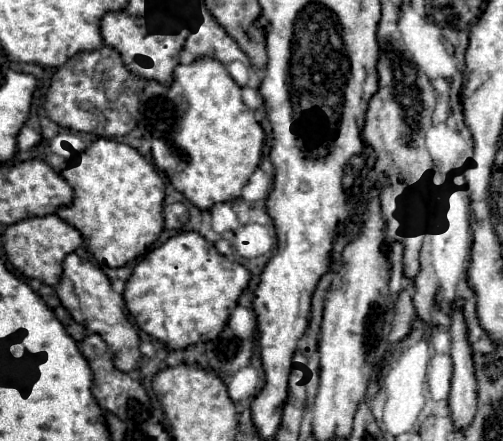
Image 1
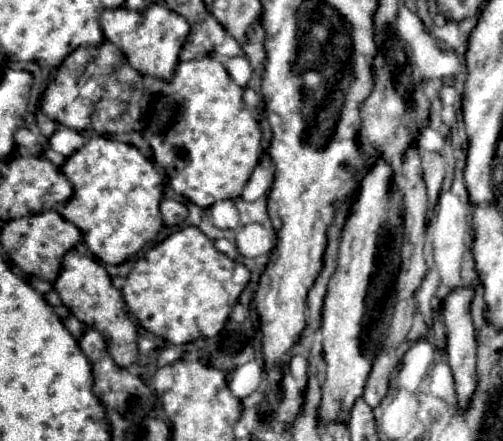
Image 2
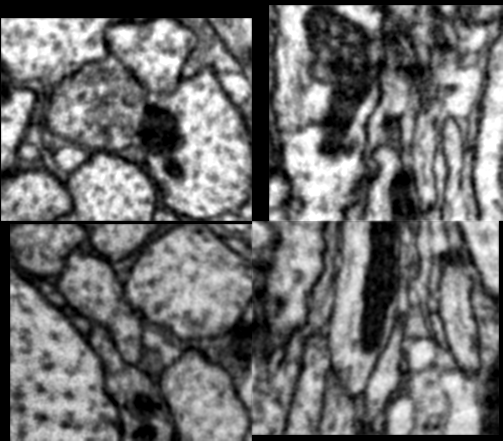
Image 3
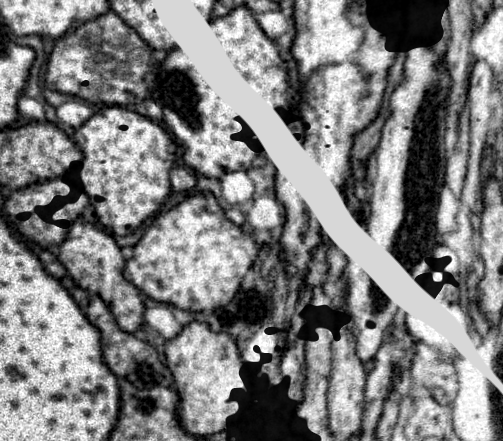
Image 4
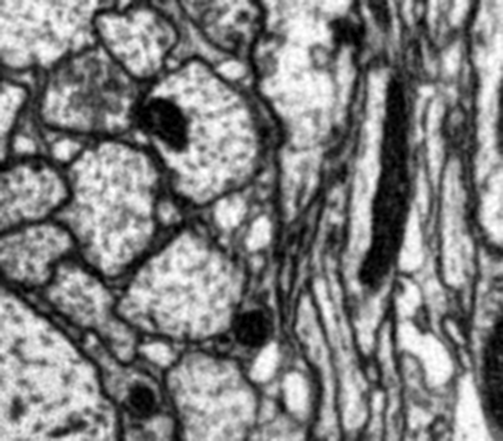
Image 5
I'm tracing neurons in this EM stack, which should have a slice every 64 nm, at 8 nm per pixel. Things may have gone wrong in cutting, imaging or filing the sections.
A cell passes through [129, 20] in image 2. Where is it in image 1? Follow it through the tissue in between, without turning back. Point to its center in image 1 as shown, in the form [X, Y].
[150, 44]

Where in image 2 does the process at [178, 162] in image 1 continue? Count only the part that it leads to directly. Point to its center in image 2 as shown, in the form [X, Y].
[200, 130]

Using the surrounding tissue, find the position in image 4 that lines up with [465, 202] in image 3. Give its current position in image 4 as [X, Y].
[492, 158]

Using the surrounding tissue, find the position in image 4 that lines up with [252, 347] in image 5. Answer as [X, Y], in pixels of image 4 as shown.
[253, 322]

